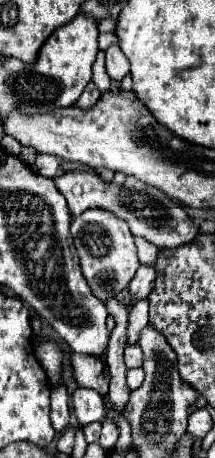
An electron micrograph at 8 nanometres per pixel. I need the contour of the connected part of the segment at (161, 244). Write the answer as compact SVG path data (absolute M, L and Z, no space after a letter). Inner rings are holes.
M83 170L83 172L65 172L55 178L55 184L59 192L67 198L67 206L73 216L89 208L105 208L113 212L117 218L125 220L135 236L143 236L147 242L155 244L157 248L177 248L181 244L191 242L199 234L199 228L179 204L175 204L165 194L161 194L161 190L157 190L155 186L141 184L135 178L127 178L125 186L117 186L117 184L107 184L97 174Z

